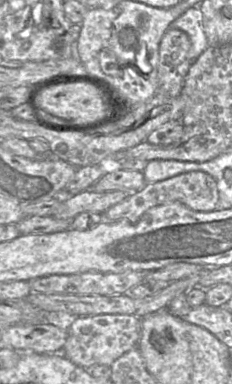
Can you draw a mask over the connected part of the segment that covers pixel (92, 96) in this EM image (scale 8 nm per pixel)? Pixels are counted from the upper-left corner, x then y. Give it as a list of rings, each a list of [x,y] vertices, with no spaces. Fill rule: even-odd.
[[[66,81],[37,93],[38,105],[47,112],[75,124],[89,123],[108,115],[106,96],[86,82]]]

